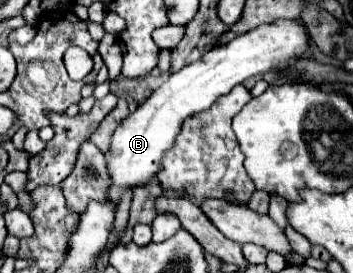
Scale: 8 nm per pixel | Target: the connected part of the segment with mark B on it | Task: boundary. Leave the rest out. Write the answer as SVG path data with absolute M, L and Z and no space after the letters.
M279 19L271 25L259 25L257 29L237 35L227 45L219 45L205 53L199 61L183 67L179 73L173 73L153 95L137 107L113 133L111 151L105 155L107 167L113 179L109 195L113 201L119 201L125 187L135 187L147 183L159 171L161 157L167 149L173 147L177 133L181 131L183 119L211 107L217 97L231 91L231 87L243 83L245 79L267 73L277 65L287 65L297 59L307 49L309 37L307 29L299 21Z

